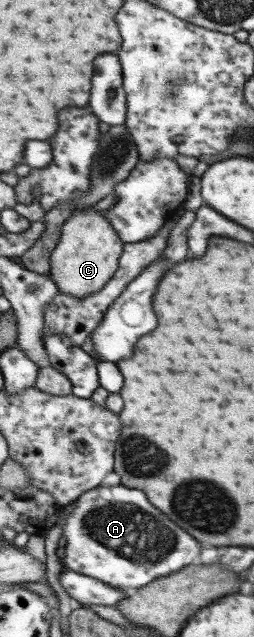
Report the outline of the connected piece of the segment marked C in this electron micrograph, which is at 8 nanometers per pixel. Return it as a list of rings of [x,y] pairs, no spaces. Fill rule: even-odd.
[[[91,207],[76,210],[64,224],[61,241],[52,253],[51,278],[57,282],[62,293],[84,299],[103,291],[119,270],[124,249],[124,241],[103,211],[91,210]]]

